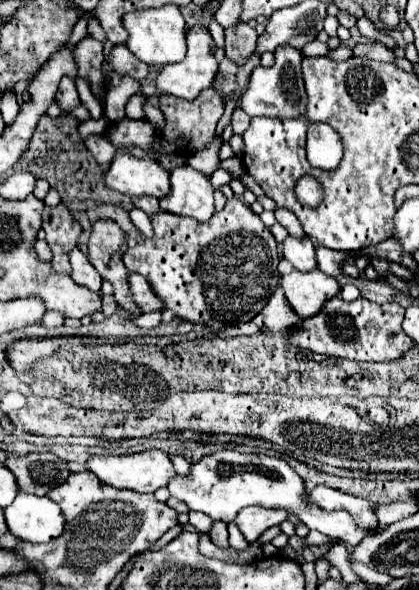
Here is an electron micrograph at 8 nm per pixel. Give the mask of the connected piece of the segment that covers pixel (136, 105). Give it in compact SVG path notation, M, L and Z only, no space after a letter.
M132 95L128 99L128 103L126 103L125 116L128 119L146 119L144 103L146 103L146 97L144 95Z

